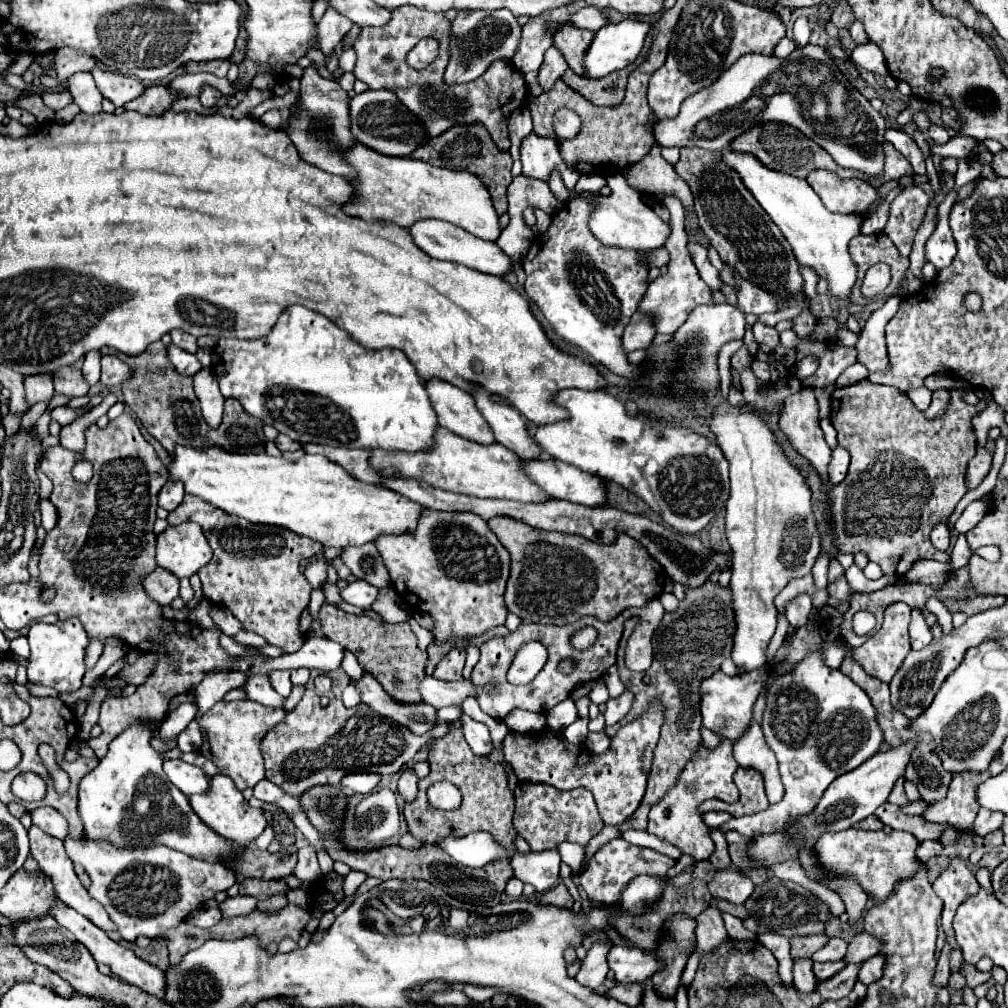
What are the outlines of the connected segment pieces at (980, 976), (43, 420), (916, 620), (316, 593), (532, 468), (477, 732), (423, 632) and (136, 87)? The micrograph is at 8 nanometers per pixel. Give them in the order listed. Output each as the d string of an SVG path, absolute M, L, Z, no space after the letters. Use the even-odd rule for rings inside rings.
M962 963L960 975L964 975L966 985L972 987L972 989L974 989L976 985L982 985L982 983L986 983L986 981L990 979L990 973L980 973L976 967L972 967L972 965L968 965L968 963Z
M46 411L46 413L38 419L38 423L36 423L36 427L34 427L36 431L34 431L32 435L36 435L36 439L42 441L44 437L48 437L48 425L50 425L50 413Z
M916 611L911 613L909 636L914 651L924 649L933 639L930 628L924 623L924 619L920 617L920 613L916 613Z
M314 589L312 591L312 599L310 599L310 605L308 605L308 609L310 609L310 615L314 617L314 619L318 619L318 611L320 611L320 607L326 603L326 599L324 599L324 593L322 593L322 589Z
M522 459L520 469L532 479L532 483L536 483L554 499L564 499L588 507L604 505L606 501L606 485L600 477L588 475L572 465L564 465L562 461Z
M466 713L460 715L460 723L462 723L462 731L464 731L464 737L466 737L470 749L476 755L486 757L492 751L492 739L490 739L488 727L484 723L478 723L478 721L470 719Z
M412 621L412 623L410 623L410 627L412 627L412 631L416 633L416 637L418 637L418 643L420 643L420 647L422 647L422 649L426 649L426 647L428 647L428 645L434 641L432 633L430 633L428 629L422 629L422 627L420 627L416 621Z
M98 66L92 71L92 75L94 75L94 81L96 81L100 93L104 97L108 97L116 107L122 107L124 103L138 99L146 89L142 85L142 81L138 81L136 77L112 73L112 71L102 71L102 69L98 69Z

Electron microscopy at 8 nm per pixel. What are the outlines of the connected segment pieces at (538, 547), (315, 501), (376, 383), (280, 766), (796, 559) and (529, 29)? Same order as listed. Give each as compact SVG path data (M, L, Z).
M492 517L488 521L490 531L500 539L500 543L510 551L510 579L506 585L506 607L516 613L522 621L530 623L552 623L566 625L578 621L578 617L594 615L602 621L608 621L620 615L628 607L640 607L652 597L658 597L664 591L664 569L650 553L630 535L620 533L614 543L602 545L590 541L582 535L566 535L556 531L540 531L516 521L512 517Z
M174 445L174 455L170 457L166 469L172 481L184 483L188 495L200 497L230 515L248 519L250 523L276 525L298 535L306 535L314 541L320 541L324 547L364 545L384 533L414 531L422 511L422 505L406 499L400 493L394 493L392 489L386 489L382 485L368 485L354 479L324 455L302 455L298 461L290 461L284 457L270 457L266 453L232 453L218 445L200 449Z
M290 305L280 313L280 319L276 321L276 325L270 329L270 333L266 337L260 339L252 339L252 341L244 341L244 339L218 339L216 351L212 353L212 369L218 377L220 383L220 391L222 395L228 399L236 399L242 403L242 407L256 419L260 419L264 425L272 425L274 429L278 429L282 435L292 437L294 441L300 443L322 443L322 445L344 445L348 449L366 449L366 447L382 447L382 449L400 449L400 451L420 451L420 449L428 449L432 443L432 435L434 429L438 425L436 421L436 413L430 405L430 399L426 395L426 389L422 385L422 379L418 375L418 371L414 369L414 365L406 359L406 355L400 349L368 349L364 345L360 345L358 341L352 341L348 337L348 333L344 333L340 327L332 325L332 321L328 321L324 315L320 313L312 313L310 309L304 309L302 305Z
M306 689L284 723L264 735L260 751L266 763L266 779L284 793L300 797L316 785L338 785L348 773L396 773L434 737L434 731L418 737L396 721L380 717L364 703L346 709L340 699L332 699L322 707L320 697L312 689Z
M730 387L730 397L726 403L716 407L714 419L710 423L724 457L730 463L730 499L726 501L726 537L732 549L732 601L736 609L736 637L732 649L732 661L744 673L760 669L766 663L768 643L776 631L776 607L774 597L784 589L784 585L794 577L804 577L810 573L818 553L820 535L816 531L816 519L810 509L810 489L796 467L792 467L778 447L778 437L766 427L766 423L748 409L742 393Z
M532 17L522 27L522 41L514 55L514 67L522 73L536 71L542 63L544 51L552 45L552 29L546 25L544 19Z

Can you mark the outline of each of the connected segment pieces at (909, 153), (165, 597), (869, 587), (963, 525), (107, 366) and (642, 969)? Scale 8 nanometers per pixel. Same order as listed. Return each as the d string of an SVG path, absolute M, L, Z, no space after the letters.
M888 127L886 131L886 139L910 161L910 165L914 167L914 173L926 175L926 167L924 167L924 155L920 151L920 147L916 145L916 141L900 127Z
M156 567L144 579L144 589L148 589L148 595L160 605L170 605L178 597L178 577L168 569Z
M856 565L846 569L846 579L848 579L848 585L854 593L872 593L872 591L878 591L878 589L895 584L898 581L896 575L884 575L877 580L866 579L862 569L858 569Z
M980 497L980 499L972 501L972 503L964 509L964 513L962 513L960 519L956 521L954 529L956 529L958 533L968 533L986 513L988 513L988 505L986 505L986 501L982 501L982 497Z
M106 355L102 357L102 375L100 375L100 383L106 387L118 387L124 381L132 379L132 369L122 363L118 357L114 355Z
M618 945L610 949L608 965L616 973L618 983L644 981L662 967L652 953L644 953L636 947L618 947Z

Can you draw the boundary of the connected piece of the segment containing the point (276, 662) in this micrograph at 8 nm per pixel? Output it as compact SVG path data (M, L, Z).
M308 635L304 639L304 645L296 653L288 653L288 655L267 660L258 657L234 657L230 667L238 671L250 671L251 674L267 674L279 669L292 671L298 667L318 669L320 673L330 673L338 669L340 661L342 661L340 643L328 641L328 637Z

